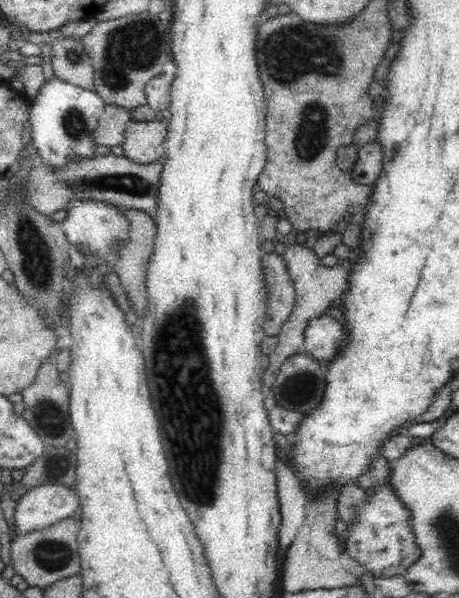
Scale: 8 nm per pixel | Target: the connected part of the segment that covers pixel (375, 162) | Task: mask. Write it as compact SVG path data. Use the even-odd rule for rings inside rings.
M375 141L358 148L357 161L348 172L349 178L360 187L372 186L381 173L381 157L381 146Z

